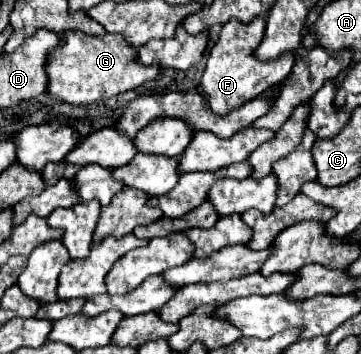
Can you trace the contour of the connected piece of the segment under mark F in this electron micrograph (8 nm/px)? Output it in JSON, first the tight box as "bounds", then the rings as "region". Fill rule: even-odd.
{"bounds":[201,19,295,117],"region":[[[229,19],[223,29],[221,35],[217,39],[217,43],[213,45],[209,57],[207,57],[207,65],[201,77],[201,95],[205,99],[205,105],[215,113],[225,117],[229,111],[245,105],[247,101],[255,99],[257,95],[261,95],[263,91],[267,91],[273,85],[279,85],[291,71],[293,67],[293,59],[295,53],[287,53],[281,55],[281,59],[263,63],[257,61],[253,57],[253,51],[257,49],[257,45],[263,39],[263,31],[265,31],[265,19],[253,19],[251,23],[241,23],[237,19]]]}

